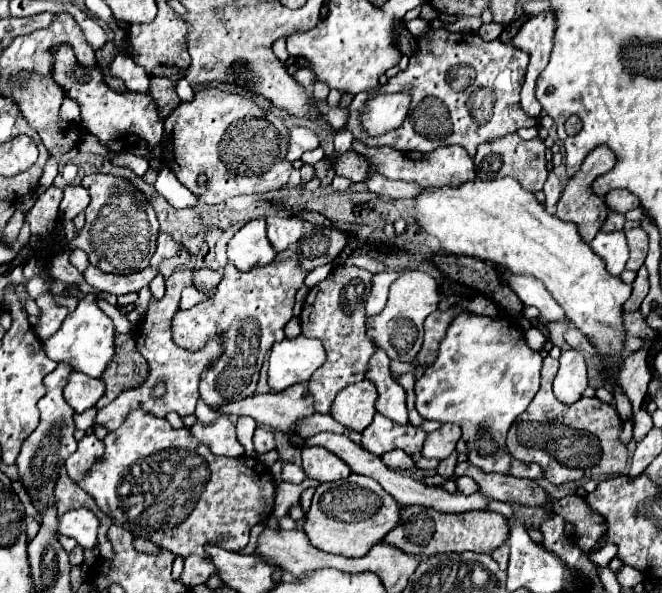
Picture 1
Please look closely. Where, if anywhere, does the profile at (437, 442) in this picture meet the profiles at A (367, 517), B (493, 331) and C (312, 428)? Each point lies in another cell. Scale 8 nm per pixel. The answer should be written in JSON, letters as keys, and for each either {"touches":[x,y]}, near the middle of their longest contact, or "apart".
{"A":"apart","B":{"touches":[457,424]},"C":"apart"}

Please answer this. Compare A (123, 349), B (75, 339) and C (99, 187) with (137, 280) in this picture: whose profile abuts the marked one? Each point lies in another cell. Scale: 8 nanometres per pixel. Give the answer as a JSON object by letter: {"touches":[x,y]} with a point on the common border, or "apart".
{"A":"apart","B":{"touches":[94,289]},"C":{"touches":[115,273]}}

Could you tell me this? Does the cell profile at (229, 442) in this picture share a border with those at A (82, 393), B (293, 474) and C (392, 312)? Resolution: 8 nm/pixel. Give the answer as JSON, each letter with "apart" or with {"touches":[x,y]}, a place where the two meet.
{"A":"apart","B":"apart","C":"apart"}

